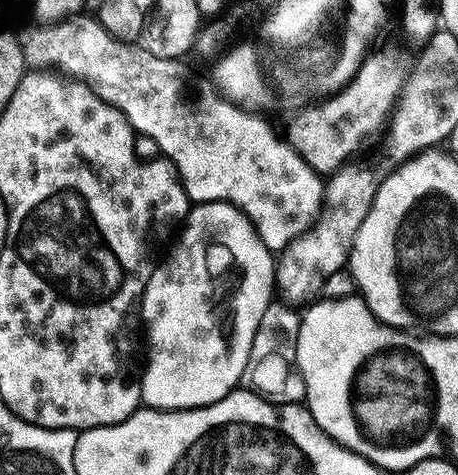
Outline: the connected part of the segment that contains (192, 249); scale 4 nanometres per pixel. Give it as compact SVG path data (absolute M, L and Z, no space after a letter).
M201 202L193 205L182 223L180 232L180 239L173 244L172 251L164 258L164 263L161 266L159 263L153 269L144 289L144 297L138 306L138 310L144 313L145 324L148 325L148 358L146 354L140 379L140 397L145 407L154 410L193 410L195 406L209 406L222 400L231 390L237 389L248 369L254 332L258 332L258 324L262 324L262 312L266 312L266 308L273 305L276 290L277 259L273 251L269 250L268 245L258 236L256 225L248 219L248 215L242 213L239 206L232 206L229 202Z

